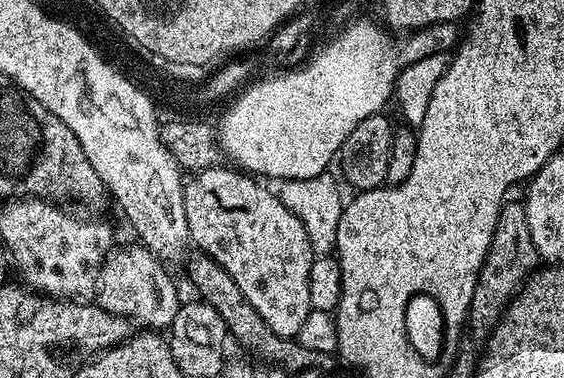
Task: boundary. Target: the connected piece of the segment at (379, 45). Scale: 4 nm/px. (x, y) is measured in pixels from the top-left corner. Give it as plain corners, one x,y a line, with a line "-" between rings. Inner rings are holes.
363,17
348,22
332,42
316,49
294,69
252,81
230,99
231,107
217,122
217,137
222,153
228,154
236,167
278,180
309,180
309,176
328,173
327,165
336,161
349,132
365,116
380,113
383,105
392,101
398,74
407,65
434,54
446,55
461,41
460,27
454,22
425,26
400,36
386,25
378,26

